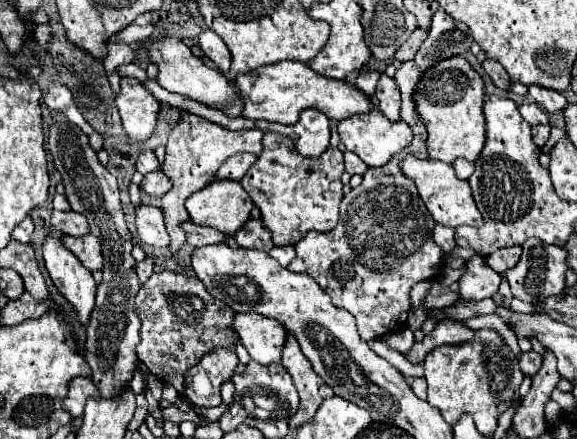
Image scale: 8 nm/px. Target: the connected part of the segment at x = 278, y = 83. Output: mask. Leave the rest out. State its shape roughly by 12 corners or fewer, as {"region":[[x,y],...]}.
{"region":[[300,61],[234,79],[250,121],[292,125],[308,107],[342,121],[370,111],[350,83]]}

